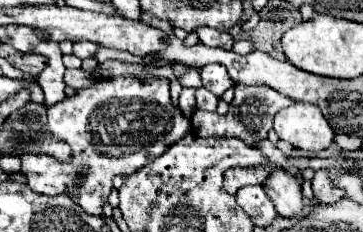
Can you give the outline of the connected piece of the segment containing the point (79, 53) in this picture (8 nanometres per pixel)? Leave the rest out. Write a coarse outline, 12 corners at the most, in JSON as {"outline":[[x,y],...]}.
{"outline":[[92,41],[74,43],[72,53],[80,59],[94,57],[98,45]]}

